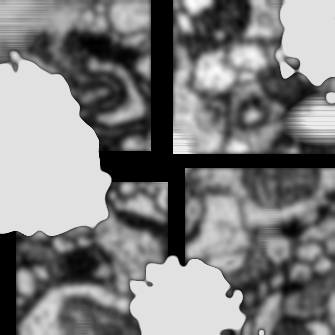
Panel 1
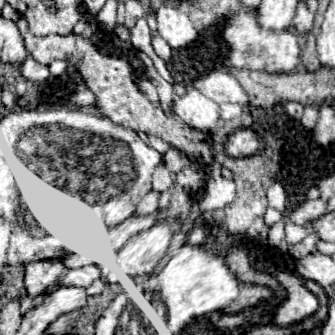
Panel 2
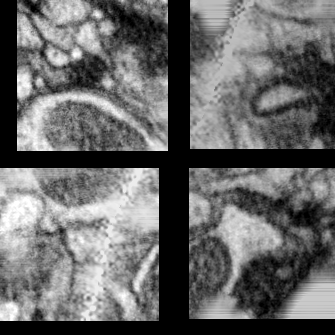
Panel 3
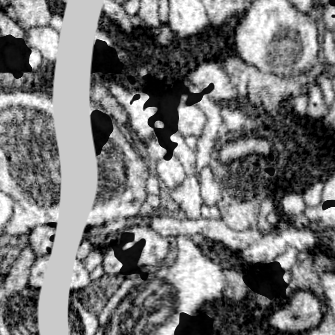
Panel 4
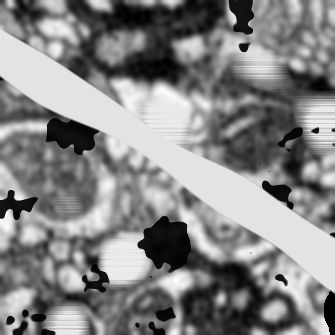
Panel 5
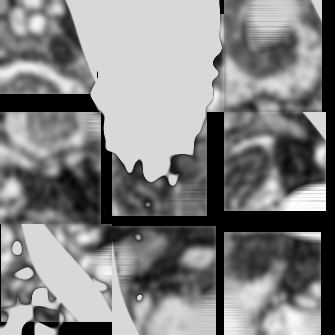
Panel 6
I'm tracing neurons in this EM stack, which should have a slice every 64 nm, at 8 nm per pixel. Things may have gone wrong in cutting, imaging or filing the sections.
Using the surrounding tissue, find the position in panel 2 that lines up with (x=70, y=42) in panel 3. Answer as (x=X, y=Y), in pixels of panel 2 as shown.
(x=51, y=55)

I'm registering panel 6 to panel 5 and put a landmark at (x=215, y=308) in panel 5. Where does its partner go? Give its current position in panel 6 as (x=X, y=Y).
(x=321, y=163)

